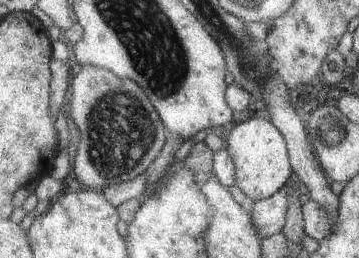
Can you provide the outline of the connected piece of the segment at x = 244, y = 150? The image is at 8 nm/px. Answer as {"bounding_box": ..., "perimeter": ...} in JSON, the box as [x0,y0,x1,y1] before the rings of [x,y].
{"bounding_box":[227,115,294,200],"perimeter":[[[257,115],[236,124],[227,137],[227,145],[236,165],[237,186],[253,200],[270,199],[291,180],[294,169],[287,138],[271,119]]]}

